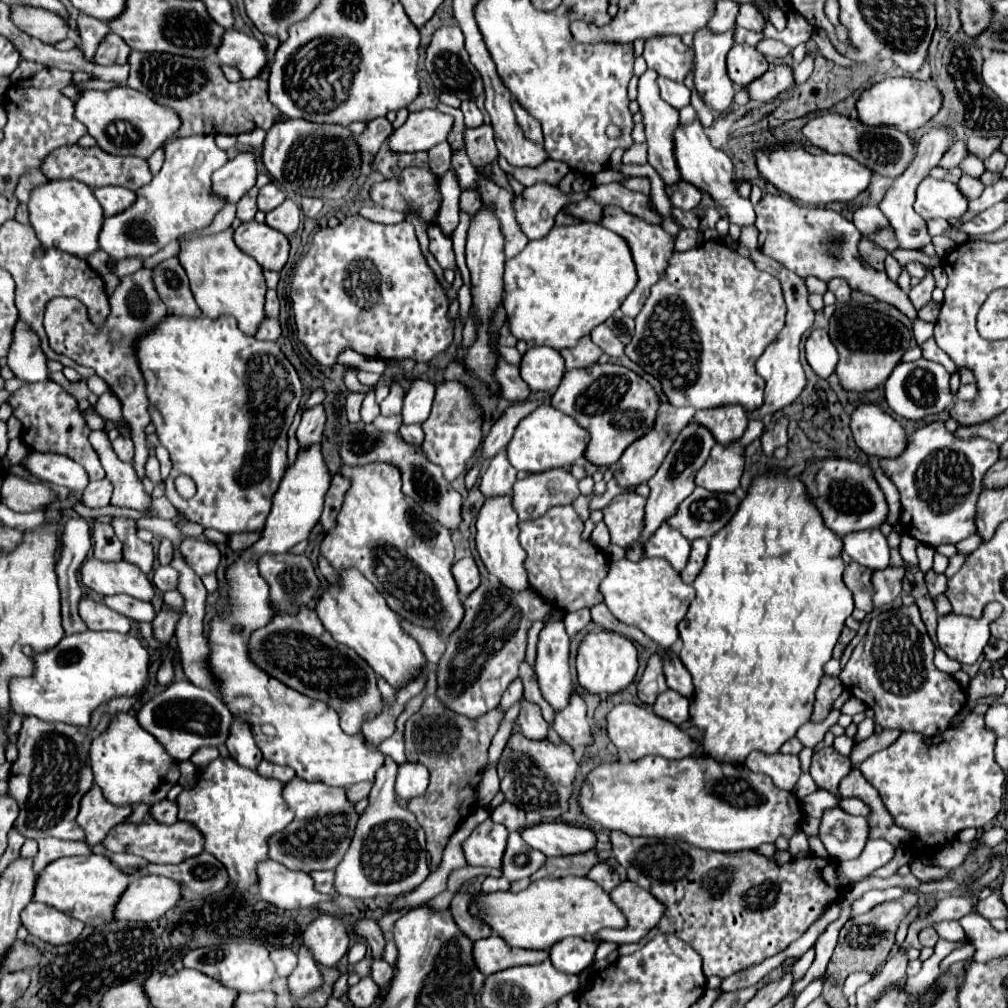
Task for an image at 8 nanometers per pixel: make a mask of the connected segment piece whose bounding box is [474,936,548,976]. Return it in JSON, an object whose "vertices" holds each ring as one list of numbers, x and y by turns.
{"vertices":[[490,936,484,940,478,940,474,944,474,960,482,974,490,976,492,972,500,972,514,966,524,964,538,964,548,958,548,952,532,952,522,948,508,946,500,936]]}

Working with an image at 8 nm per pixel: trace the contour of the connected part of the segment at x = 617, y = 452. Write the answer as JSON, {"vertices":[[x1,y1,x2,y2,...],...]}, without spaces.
{"vertices":[[594,364,568,370,552,396,552,406,576,418,576,422,590,432,586,458,596,466,612,466,632,442,654,428,660,398,636,372,618,364]]}

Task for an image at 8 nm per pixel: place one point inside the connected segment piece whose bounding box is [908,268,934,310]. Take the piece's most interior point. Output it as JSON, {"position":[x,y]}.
{"position":[921,292]}

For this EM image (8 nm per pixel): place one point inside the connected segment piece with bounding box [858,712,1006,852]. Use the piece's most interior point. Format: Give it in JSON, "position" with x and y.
{"position":[941,785]}

